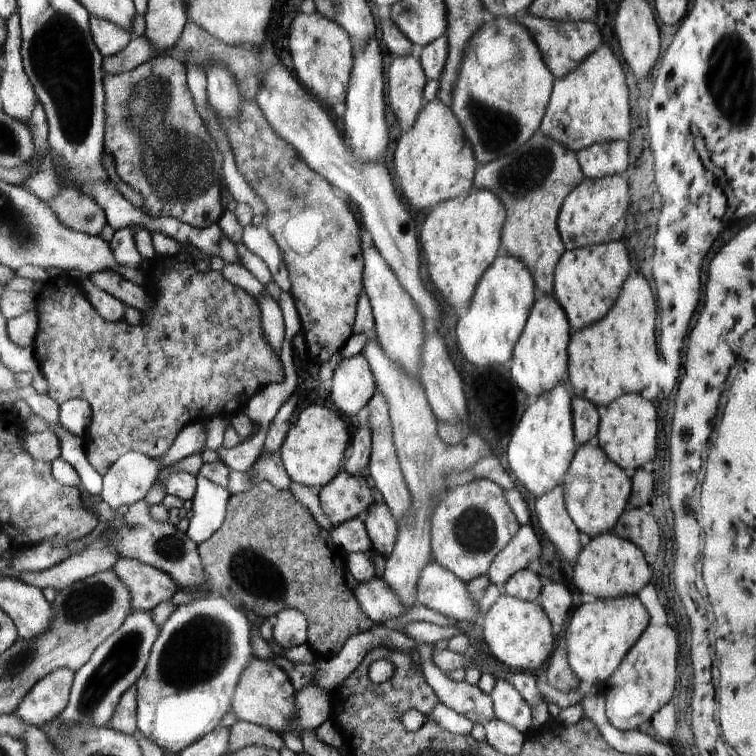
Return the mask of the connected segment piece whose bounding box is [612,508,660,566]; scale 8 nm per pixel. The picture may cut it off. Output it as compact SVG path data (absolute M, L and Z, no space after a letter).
M626 508L612 532L640 547L646 555L648 564L652 566L652 562L656 560L656 554L660 552L660 530L654 515L642 509Z

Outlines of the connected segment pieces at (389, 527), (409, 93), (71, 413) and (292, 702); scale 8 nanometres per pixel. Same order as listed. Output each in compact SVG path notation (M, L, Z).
M376 501L367 508L365 527L374 552L388 558L396 544L397 525L397 520L384 501Z
M412 55L393 57L393 61L388 68L388 102L390 102L390 106L398 121L406 124L408 128L412 128L416 122L418 113L425 106L423 90L424 86L426 86L427 78L418 58Z
M70 399L59 404L59 424L70 434L86 437L92 419L87 400Z
M253 658L241 674L231 704L230 716L238 721L248 721L269 727L278 734L297 726L296 690L279 665L272 661Z

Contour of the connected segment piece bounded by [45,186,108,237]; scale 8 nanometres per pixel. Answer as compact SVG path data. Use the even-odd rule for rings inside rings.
M68 186L51 201L46 201L60 222L75 231L97 237L108 224L106 215L92 197Z

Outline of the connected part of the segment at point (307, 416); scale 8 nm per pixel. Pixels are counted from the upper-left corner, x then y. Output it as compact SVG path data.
M324 405L309 406L303 410L278 452L291 480L313 490L326 486L340 470L344 452L351 442L350 434L346 423Z

